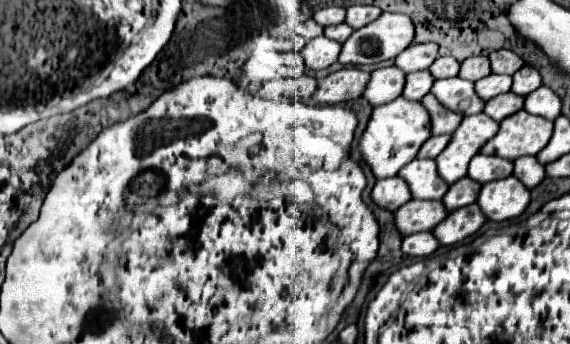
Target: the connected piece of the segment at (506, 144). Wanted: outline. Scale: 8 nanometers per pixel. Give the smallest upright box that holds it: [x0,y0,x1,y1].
[483,111,553,159]

